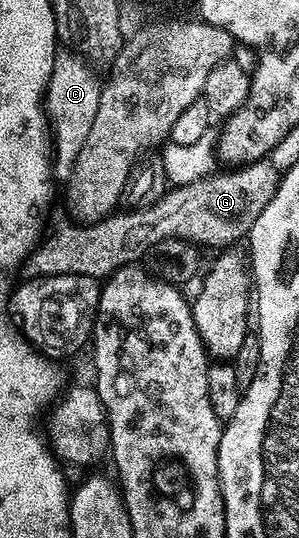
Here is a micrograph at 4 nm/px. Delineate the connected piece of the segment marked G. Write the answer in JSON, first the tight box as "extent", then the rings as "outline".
{"extent":[24,157,281,280],"outline":[[[265,157],[248,165],[235,168],[230,173],[199,178],[196,183],[173,186],[162,198],[151,206],[138,210],[118,211],[104,220],[95,221],[90,225],[73,223],[60,226],[43,238],[38,248],[27,257],[24,271],[29,278],[46,276],[48,274],[82,274],[98,280],[105,279],[125,265],[141,260],[147,250],[164,239],[180,238],[190,244],[203,247],[226,249],[235,245],[240,239],[245,240],[268,203],[275,197],[281,183],[281,170],[271,158]]]}

